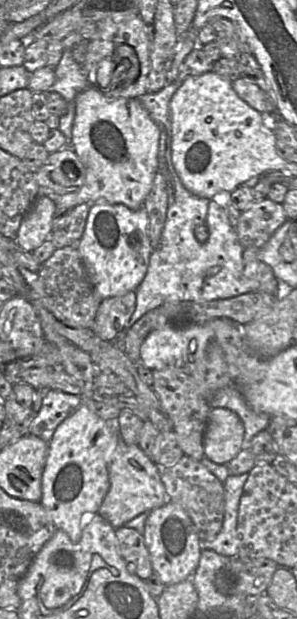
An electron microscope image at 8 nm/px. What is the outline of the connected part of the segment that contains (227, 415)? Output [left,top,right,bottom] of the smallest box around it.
[203,408,244,465]

